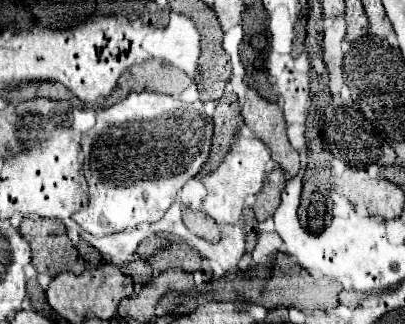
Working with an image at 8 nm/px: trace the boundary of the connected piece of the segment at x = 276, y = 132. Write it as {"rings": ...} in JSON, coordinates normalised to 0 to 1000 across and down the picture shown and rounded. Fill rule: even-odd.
{"rings":[[[620,278],[595,352],[605,383],[664,451],[674,494],[709,531],[709,543],[728,543],[738,525],[738,475],[709,432],[699,340],[679,315],[644,302],[635,278]]]}

